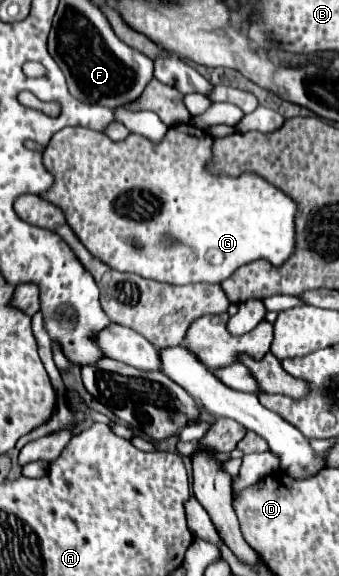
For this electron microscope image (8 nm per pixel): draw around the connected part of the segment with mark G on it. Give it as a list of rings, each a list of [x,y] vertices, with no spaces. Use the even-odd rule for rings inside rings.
[[[174,125],[170,127],[170,131],[166,133],[166,137],[162,139],[162,143],[154,145],[150,143],[146,137],[130,133],[124,141],[110,141],[104,133],[100,131],[92,131],[92,129],[84,129],[84,127],[66,127],[62,131],[58,131],[44,155],[42,161],[46,163],[46,169],[50,171],[50,175],[54,175],[54,187],[50,187],[50,191],[42,193],[42,199],[46,199],[48,203],[54,203],[56,207],[62,209],[70,229],[74,231],[74,235],[82,241],[82,245],[102,263],[110,265],[116,271],[126,271],[126,273],[136,273],[144,279],[154,279],[154,281],[162,281],[162,283],[170,283],[170,285],[188,285],[188,283],[222,283],[224,279],[228,279],[238,267],[258,261],[258,259],[266,259],[272,265],[282,265],[292,253],[294,253],[294,217],[296,217],[296,203],[288,197],[282,195],[280,189],[276,189],[274,185],[270,185],[268,181],[264,181],[258,175],[240,175],[240,177],[226,177],[226,175],[212,175],[204,169],[204,165],[210,161],[212,157],[212,137],[192,125]]]

